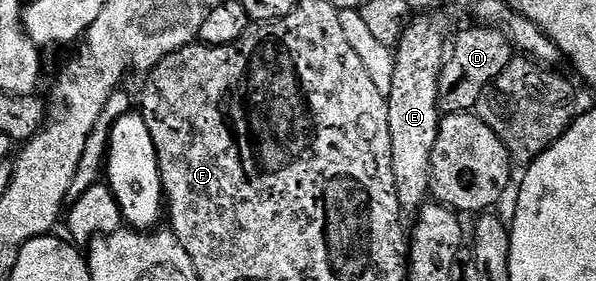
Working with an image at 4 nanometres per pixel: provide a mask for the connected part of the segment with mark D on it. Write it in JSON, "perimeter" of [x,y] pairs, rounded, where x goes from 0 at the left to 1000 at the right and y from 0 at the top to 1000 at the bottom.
{"perimeter":[[[802,96],[777,103],[762,121],[753,160],[753,185],[737,270],[737,395],[738,406],[789,402],[807,352],[814,310],[854,238],[861,210],[857,135],[837,96]]]}

